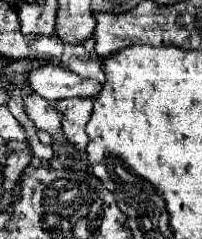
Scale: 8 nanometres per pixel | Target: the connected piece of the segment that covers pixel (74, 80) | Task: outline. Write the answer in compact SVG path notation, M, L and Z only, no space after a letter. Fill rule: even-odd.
M53 65L31 69L27 81L35 93L39 93L51 103L75 95L95 97L101 91L99 83L91 83L87 79L81 79L79 75L73 75L71 71L65 71L63 67L53 67Z

